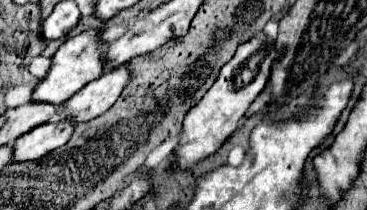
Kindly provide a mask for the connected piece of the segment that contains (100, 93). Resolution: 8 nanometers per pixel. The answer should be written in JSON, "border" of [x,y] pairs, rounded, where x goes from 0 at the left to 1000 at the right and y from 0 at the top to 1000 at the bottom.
{"border":[[[343,310],[283,338],[272,376],[229,405],[229,424],[218,424],[174,490],[174,519],[185,519],[185,538],[174,538],[174,567],[191,567],[202,576],[202,595],[213,595],[289,538],[349,386],[354,348],[343,338]]]}

